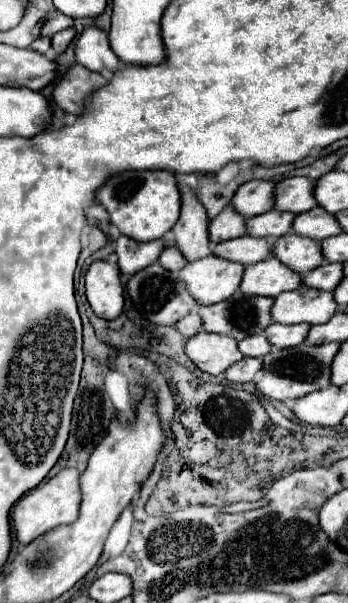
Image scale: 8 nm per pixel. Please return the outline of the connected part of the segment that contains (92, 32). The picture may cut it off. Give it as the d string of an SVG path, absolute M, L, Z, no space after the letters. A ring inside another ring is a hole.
M88 26L76 42L76 62L90 68L92 72L120 68L118 56L112 52L108 36L98 26Z

